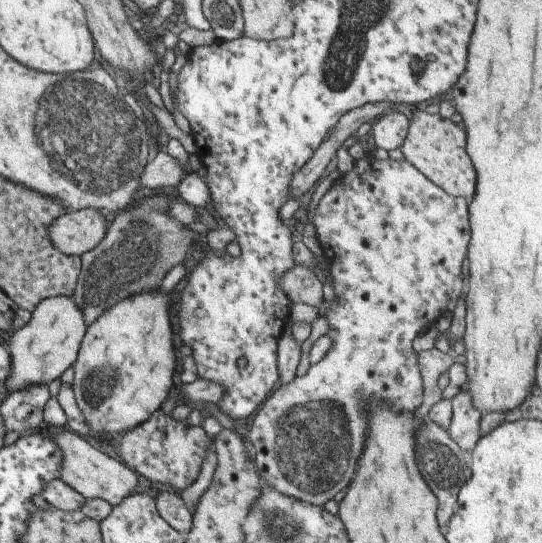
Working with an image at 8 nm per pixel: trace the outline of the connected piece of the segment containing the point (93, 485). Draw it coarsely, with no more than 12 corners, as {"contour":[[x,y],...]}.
{"contour":[[47,429],[62,451],[60,480],[113,507],[138,474],[82,435]]}

